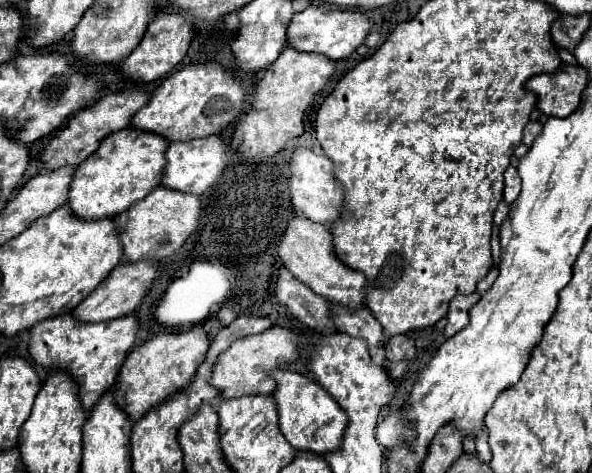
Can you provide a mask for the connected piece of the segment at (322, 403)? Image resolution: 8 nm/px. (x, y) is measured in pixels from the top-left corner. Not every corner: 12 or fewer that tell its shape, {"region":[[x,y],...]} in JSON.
{"region":[[277,369],[273,401],[301,451],[341,445],[347,415],[311,377]]}

